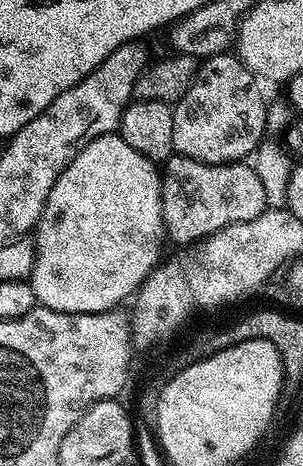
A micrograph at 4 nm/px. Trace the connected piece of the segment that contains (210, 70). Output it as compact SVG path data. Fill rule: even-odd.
M233 52L205 58L199 64L192 87L188 87L188 95L173 106L175 154L209 165L233 165L249 158L263 144L265 137L262 136L268 133L268 101L262 98L258 85L259 78Z

